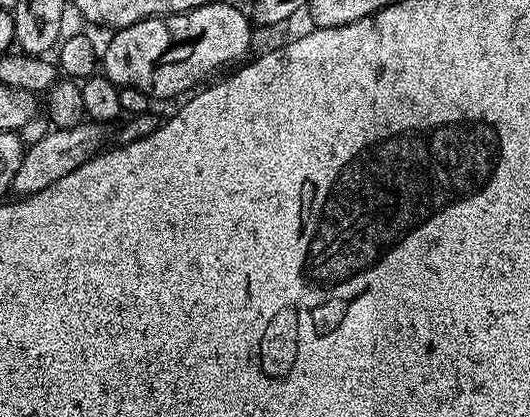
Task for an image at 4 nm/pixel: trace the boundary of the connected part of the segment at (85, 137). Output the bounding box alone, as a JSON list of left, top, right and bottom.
[11,122,105,198]

